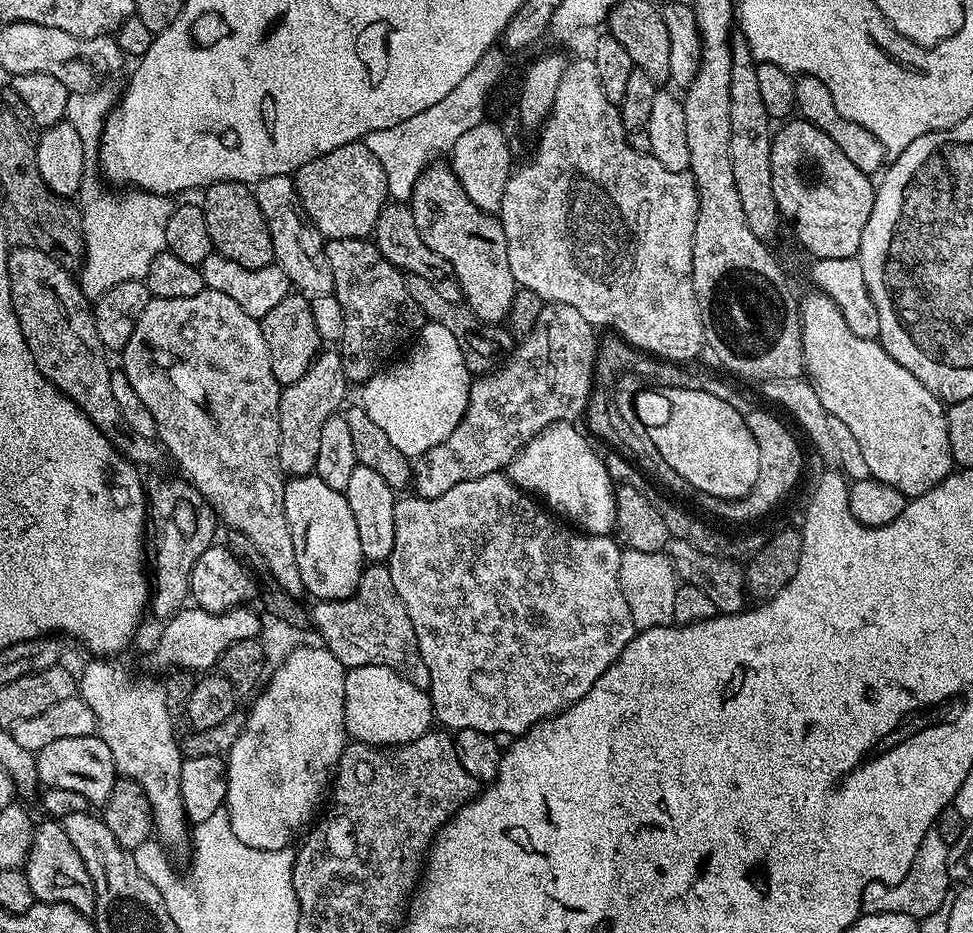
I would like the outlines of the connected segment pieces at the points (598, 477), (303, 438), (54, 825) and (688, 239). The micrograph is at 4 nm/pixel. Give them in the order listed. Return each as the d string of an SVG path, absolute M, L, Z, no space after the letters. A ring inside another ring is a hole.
M565 422L551 424L549 428L542 430L525 448L516 453L506 469L506 475L519 488L539 498L553 513L571 522L579 531L589 536L606 536L616 527L616 488L612 482L612 475L604 465L603 455L592 449L593 441L583 431L580 433L576 426L575 423Z
M321 351L316 359L308 365L306 374L298 382L287 385L280 393L278 410L278 430L280 445L278 458L280 471L285 477L311 476L316 471L318 462L318 445L322 439L322 425L326 418L341 411L340 403L350 389L350 382L342 370L342 358L339 351Z
M52 818L45 821L45 824L37 823L32 829L32 845L28 851L28 861L23 866L30 890L41 904L65 904L85 914L95 913L94 882L86 870L86 862L78 858L78 850L74 850L70 838L66 838L63 823Z
M591 58L573 59L568 69L562 74L562 82L558 82L558 94L554 94L552 113L548 115L539 129L540 145L536 148L536 157L529 164L515 169L512 177L506 182L506 194L502 194L502 202L498 219L506 234L506 254L510 258L510 274L514 274L517 285L526 290L534 290L549 304L565 304L574 306L586 322L597 329L611 330L621 336L627 344L633 344L641 353L652 358L669 362L692 362L700 351L705 351L706 341L704 327L698 310L698 298L692 289L692 243L694 242L694 226L698 214L698 194L696 179L691 171L671 172L658 162L651 154L634 150L628 145L628 139L622 126L620 109L602 90L602 81L598 78L598 66L594 66Z

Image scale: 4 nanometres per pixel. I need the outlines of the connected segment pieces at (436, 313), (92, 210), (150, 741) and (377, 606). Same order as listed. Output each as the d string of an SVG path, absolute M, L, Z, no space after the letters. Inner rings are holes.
M405 275L404 281L408 287L408 299L414 301L418 306L421 317L429 324L437 324L444 327L445 330L450 330L450 334L454 334L454 338L458 338L458 346L462 346L462 358L466 362L469 373L472 374L487 374L497 367L498 360L496 355L500 358L507 357L514 347L514 337L511 332L507 330L500 330L501 332L495 336L491 327L481 324L476 315L473 314L472 309L467 304L461 302L455 304L450 302L450 298L442 298L442 294L436 289L435 283L427 275L410 276Z
M86 174L80 182L76 202L83 218L84 263L78 272L80 292L85 299L97 300L116 285L143 281L158 253L166 250L166 225L175 205L169 197L130 190L120 200L101 194L101 179Z
M92 658L84 673L79 673L78 696L93 711L96 732L110 746L110 758L114 758L117 773L142 786L146 802L150 802L155 839L169 849L183 844L185 847L190 840L190 821L182 806L184 760L178 735L172 729L174 717L168 709L168 692L156 681L136 677L116 662L112 658Z
M369 563L360 575L352 596L344 600L321 600L313 605L310 620L313 625L316 623L316 632L324 639L321 640L323 647L332 652L345 669L371 664L386 666L405 676L414 686L427 689L430 670L426 670L426 662L422 662L410 614L406 614L406 606L402 606L402 598L398 598L394 582L390 582L387 563Z

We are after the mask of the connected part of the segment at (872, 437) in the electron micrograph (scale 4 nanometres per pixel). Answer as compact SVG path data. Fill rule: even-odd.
M815 290L809 291L808 297L799 301L800 333L802 334L802 354L806 379L812 384L814 393L833 420L842 422L850 434L854 434L854 442L858 442L858 450L862 450L862 458L866 458L866 466L871 479L882 482L886 486L894 486L905 498L924 496L926 490L938 486L954 471L954 461L950 450L950 434L948 433L948 414L945 405L906 366L894 362L890 354L880 344L879 339L867 340L858 338L850 326L846 326L846 318L829 296Z

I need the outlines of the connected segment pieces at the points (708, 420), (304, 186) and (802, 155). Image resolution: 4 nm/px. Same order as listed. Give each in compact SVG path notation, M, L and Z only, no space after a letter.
M648 392L648 396L640 396L640 416L689 489L708 488L719 496L740 496L756 480L756 444L728 404L700 392Z
M363 142L338 146L338 150L306 162L294 173L294 183L303 215L325 241L371 237L376 231L378 214L390 200L386 174Z
M792 118L781 123L775 129L770 150L770 170L774 178L774 198L780 208L781 217L792 223L792 232L796 240L809 252L809 257L822 258L850 258L860 251L862 230L870 218L870 210L874 210L876 188L870 181L869 173L858 170L842 150L838 150L838 142L830 138L818 126L809 120Z

